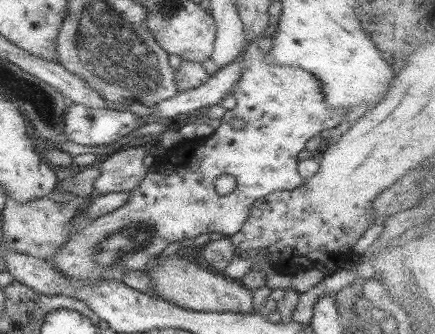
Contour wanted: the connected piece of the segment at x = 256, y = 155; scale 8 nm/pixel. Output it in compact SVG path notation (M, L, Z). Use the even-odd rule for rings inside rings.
M271 35L263 39L255 38L255 40L247 43L245 52L238 59L244 64L243 74L231 92L231 94L236 98L237 104L233 109L227 110L223 115L221 118L221 125L216 127L215 132L209 138L205 139L196 137L192 141L189 139L183 139L183 141L181 141L176 147L167 151L165 156L155 159L154 165L148 167L148 173L145 179L141 181L137 188L130 191L132 196L130 196L130 199L125 204L121 205L113 212L104 214L98 219L86 221L84 225L75 228L75 231L72 232L71 239L69 239L69 243L59 246L57 255L49 259L51 266L55 268L57 272L61 272L61 274L67 276L67 278L81 280L83 284L87 284L88 282L94 282L94 284L97 284L97 281L100 279L113 280L113 282L123 282L123 276L125 276L127 272L146 271L149 262L152 262L156 257L159 257L161 252L167 248L167 245L177 243L177 241L181 242L184 239L196 238L200 234L211 232L220 232L221 234L224 234L226 238L229 238L229 236L239 232L243 228L243 225L248 219L251 207L254 206L260 198L273 192L295 190L304 183L304 178L298 173L297 154L299 154L301 150L305 150L306 142L313 138L313 136L319 134L322 130L327 130L327 128L333 130L334 127L338 126L341 123L341 120L343 120L344 115L347 113L347 110L344 110L344 108L342 108L342 110L328 108L324 101L324 94L322 93L320 82L310 72L301 70L296 66L277 66L276 64L272 64L272 62L268 62L269 59L267 59L267 54L269 54L269 50L271 50L273 39L274 35ZM235 118L242 118L243 122L245 122L245 128L234 130L232 128L232 121L235 120ZM221 174L231 174L237 182L236 188L229 195L221 196L217 191L215 191L215 185L213 183L217 178L219 178L219 176L221 176Z

